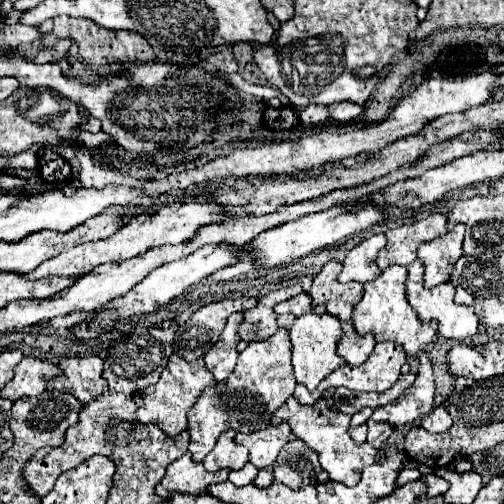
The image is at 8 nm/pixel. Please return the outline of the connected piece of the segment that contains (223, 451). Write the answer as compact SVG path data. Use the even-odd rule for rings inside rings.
M225 430L215 448L205 456L203 466L209 472L217 472L221 468L229 468L229 470L239 470L243 468L243 464L247 462L247 448L235 442L235 430Z

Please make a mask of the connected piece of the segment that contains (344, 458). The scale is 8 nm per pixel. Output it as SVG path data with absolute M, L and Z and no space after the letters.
M293 396L273 414L271 424L277 426L281 422L287 422L293 430L293 436L303 440L311 450L315 450L319 454L319 462L321 466L329 472L329 478L347 486L357 484L357 480L361 478L361 470L373 462L383 462L385 460L385 452L383 449L373 448L371 444L363 442L363 444L355 444L347 430L349 430L349 414L337 412L337 406L333 402L333 398L319 398L313 406L301 406Z

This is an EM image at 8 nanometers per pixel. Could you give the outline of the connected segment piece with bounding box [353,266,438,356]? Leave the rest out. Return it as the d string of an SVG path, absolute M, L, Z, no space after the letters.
M389 266L381 272L377 280L365 282L363 298L353 308L353 326L361 336L371 332L377 342L395 342L403 346L407 356L417 356L423 350L427 350L429 342L438 333L438 322L433 320L425 323L419 320L417 312L405 298L405 278L407 278L407 268Z

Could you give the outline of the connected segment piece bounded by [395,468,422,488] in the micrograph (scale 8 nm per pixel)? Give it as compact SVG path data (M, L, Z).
M404 468L403 470L401 470L401 472L397 478L395 488L398 488L399 486L403 486L407 482L421 479L421 477L422 477L422 475L417 469Z

